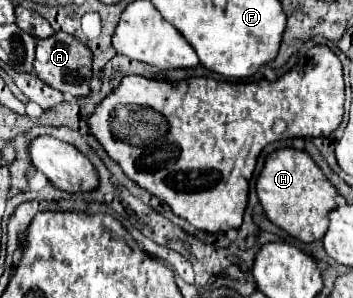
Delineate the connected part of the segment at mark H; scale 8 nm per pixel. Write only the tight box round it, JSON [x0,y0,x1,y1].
[257,147,337,243]

